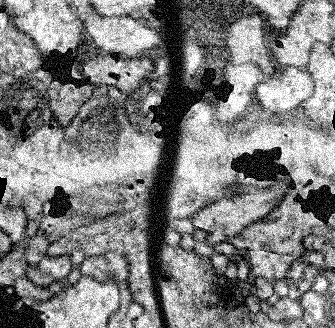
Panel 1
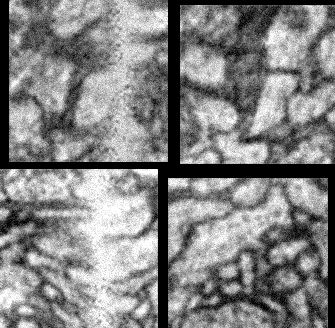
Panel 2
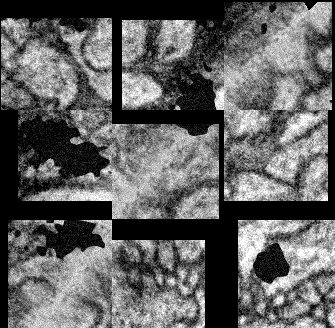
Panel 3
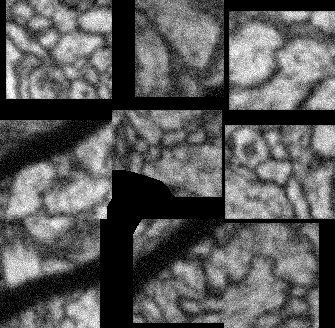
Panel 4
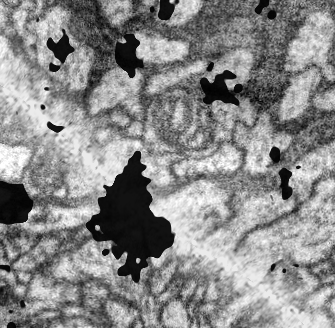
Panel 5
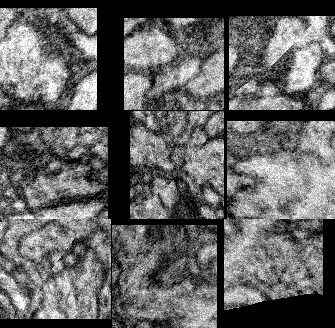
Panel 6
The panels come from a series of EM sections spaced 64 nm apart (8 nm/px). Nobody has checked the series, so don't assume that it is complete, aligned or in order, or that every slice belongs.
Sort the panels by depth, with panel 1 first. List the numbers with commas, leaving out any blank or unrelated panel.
1, 3, 6, 5, 4, 2

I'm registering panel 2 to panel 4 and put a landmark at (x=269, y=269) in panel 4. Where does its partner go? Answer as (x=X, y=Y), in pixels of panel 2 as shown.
(x=289, y=194)

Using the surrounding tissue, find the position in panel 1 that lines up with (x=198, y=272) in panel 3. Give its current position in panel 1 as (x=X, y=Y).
(x=211, y=242)

